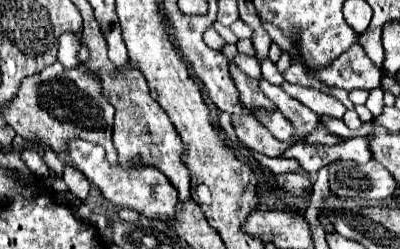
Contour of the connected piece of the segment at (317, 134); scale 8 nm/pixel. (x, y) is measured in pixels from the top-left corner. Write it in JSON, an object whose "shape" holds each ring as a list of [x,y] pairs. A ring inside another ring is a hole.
{"shape":[[[320,122],[318,124],[318,128],[310,134],[310,136],[305,138],[305,142],[310,144],[319,143],[328,146],[334,146],[336,144],[340,144],[344,141],[344,139],[340,136],[336,136],[328,132],[324,124]]]}

